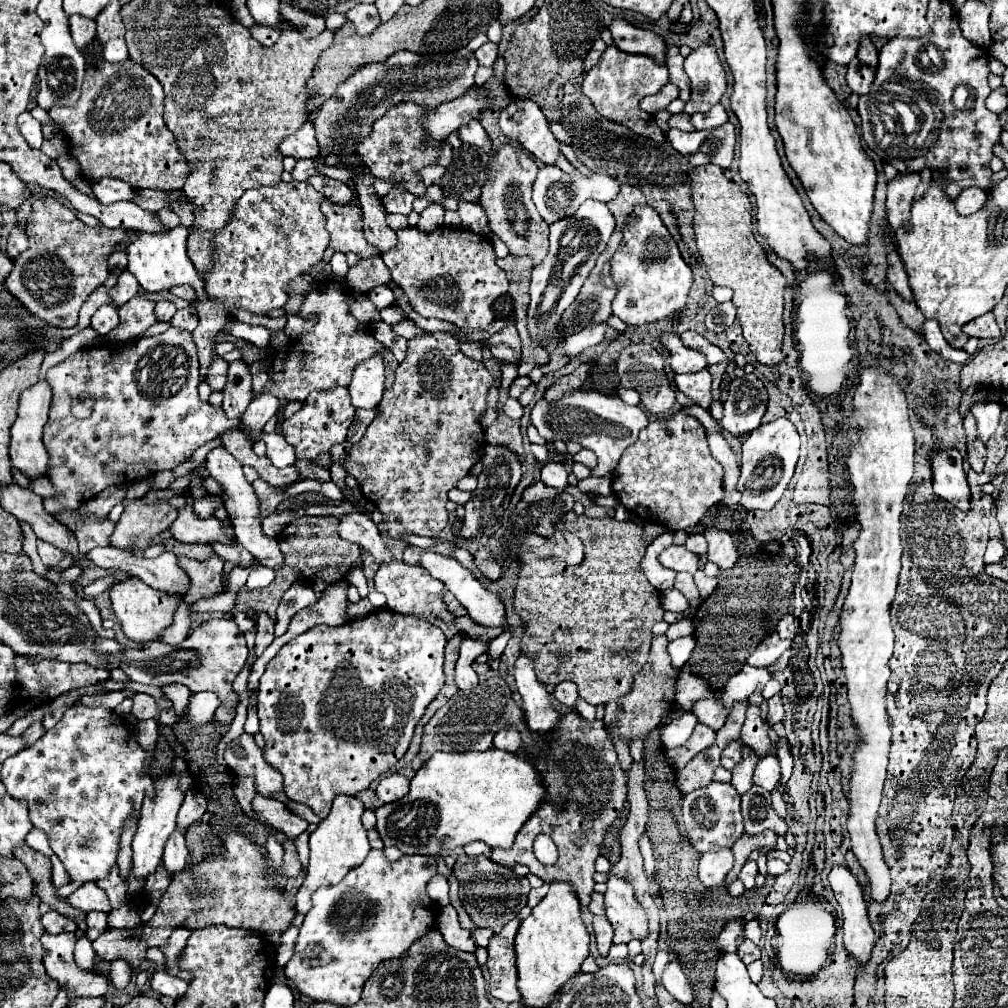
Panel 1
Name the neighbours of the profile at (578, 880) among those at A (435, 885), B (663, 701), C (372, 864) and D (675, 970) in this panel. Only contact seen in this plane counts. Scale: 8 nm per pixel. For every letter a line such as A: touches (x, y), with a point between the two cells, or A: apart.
A: apart
B: touches (606, 728)
C: apart
D: apart

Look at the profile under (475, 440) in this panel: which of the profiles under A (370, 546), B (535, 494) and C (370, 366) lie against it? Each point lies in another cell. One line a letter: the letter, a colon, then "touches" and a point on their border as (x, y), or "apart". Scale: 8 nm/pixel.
A: touches (382, 536)
B: apart
C: touches (381, 398)

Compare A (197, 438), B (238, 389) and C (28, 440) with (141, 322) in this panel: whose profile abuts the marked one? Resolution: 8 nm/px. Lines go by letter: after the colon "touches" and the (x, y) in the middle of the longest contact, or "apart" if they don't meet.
A: touches (125, 342)
B: apart
C: apart

